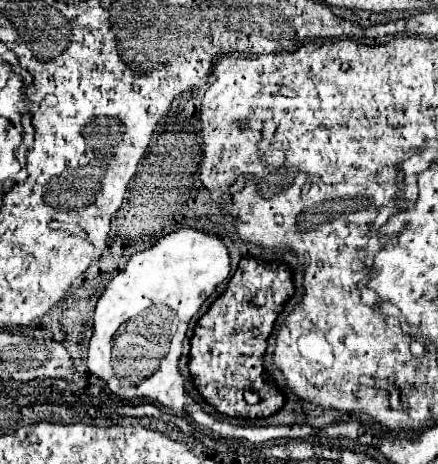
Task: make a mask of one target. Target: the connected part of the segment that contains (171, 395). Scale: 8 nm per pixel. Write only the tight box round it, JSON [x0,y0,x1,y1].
[87,227,231,436]

